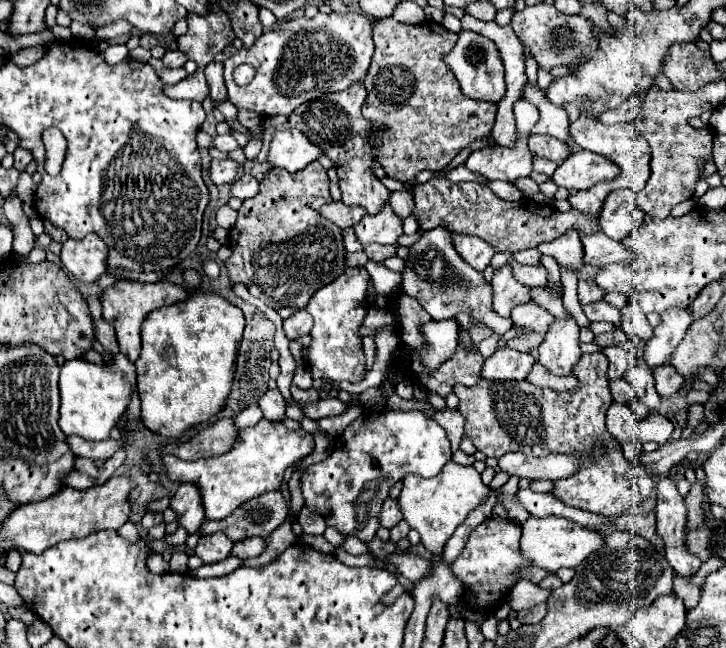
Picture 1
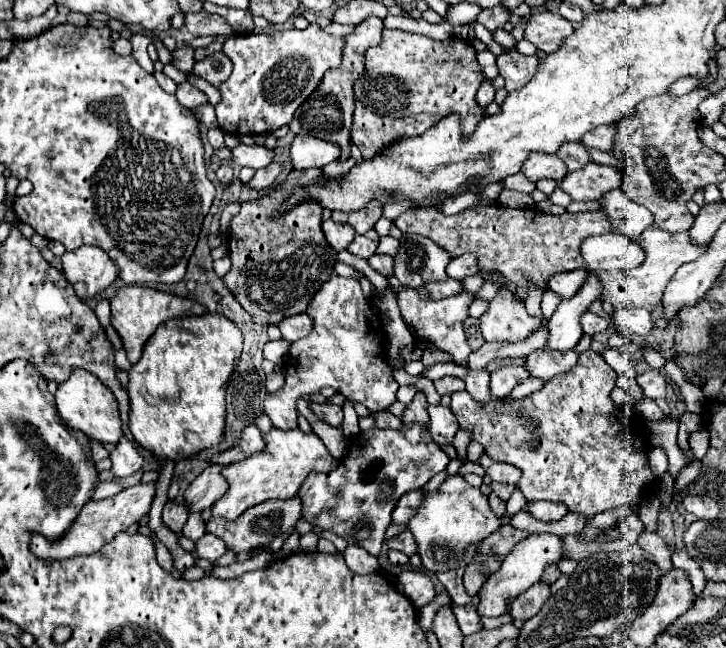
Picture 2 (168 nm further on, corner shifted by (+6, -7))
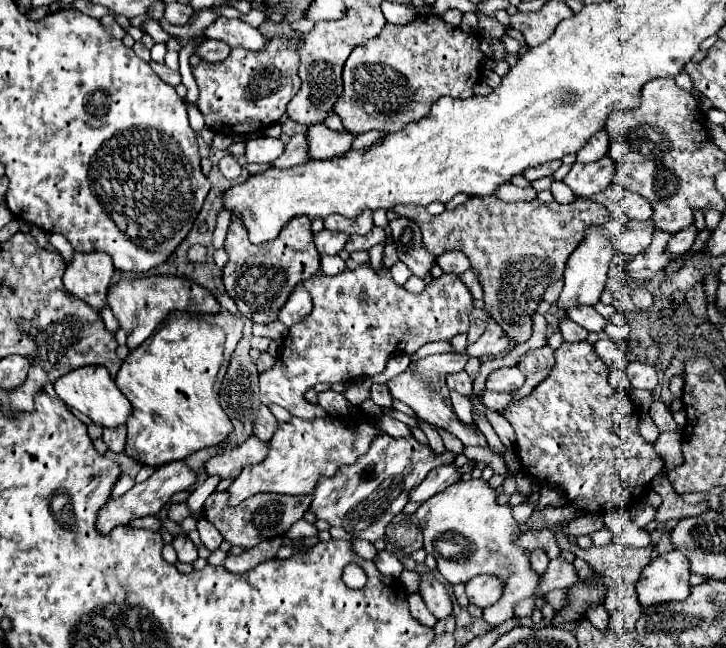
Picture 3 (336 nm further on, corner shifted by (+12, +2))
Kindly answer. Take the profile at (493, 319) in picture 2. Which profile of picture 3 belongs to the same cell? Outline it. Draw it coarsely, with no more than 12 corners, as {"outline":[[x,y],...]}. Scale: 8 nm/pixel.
{"outline":[[488,316],[486,332],[466,346],[472,358],[508,350],[510,338]]}

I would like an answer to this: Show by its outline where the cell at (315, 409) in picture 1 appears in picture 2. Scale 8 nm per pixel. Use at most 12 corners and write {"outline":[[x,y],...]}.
{"outline":[[310,403],[322,421],[332,427],[342,425],[342,407],[334,403]]}

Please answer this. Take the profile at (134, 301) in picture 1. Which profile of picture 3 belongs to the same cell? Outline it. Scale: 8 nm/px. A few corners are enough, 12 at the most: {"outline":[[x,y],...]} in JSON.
{"outline":[[178,276],[120,280],[108,304],[138,348],[172,310],[220,312]]}

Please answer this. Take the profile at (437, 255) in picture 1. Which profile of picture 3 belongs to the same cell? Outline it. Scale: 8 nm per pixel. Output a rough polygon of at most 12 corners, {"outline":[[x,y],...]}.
{"outline":[[406,218],[392,220],[400,262],[426,278],[436,256],[424,250],[420,228]]}

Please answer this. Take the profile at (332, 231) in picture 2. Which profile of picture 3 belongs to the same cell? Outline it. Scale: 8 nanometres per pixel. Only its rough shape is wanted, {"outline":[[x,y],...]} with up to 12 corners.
{"outline":[[324,228],[314,234],[320,254],[338,254],[348,234]]}

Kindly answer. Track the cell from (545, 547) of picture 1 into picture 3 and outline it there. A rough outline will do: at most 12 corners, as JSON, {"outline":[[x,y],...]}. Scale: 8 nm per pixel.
{"outline":[[494,574],[466,582],[468,600],[492,606],[504,594],[504,582]]}

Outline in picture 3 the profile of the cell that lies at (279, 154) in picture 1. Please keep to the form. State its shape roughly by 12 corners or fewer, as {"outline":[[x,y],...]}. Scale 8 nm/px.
{"outline":[[324,124],[306,130],[308,156],[332,158],[350,150],[352,134]]}

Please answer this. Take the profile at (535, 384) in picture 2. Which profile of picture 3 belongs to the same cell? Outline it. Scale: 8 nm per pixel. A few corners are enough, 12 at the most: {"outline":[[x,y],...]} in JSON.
{"outline":[[490,392],[484,398],[486,408],[500,412],[512,402],[512,392]]}

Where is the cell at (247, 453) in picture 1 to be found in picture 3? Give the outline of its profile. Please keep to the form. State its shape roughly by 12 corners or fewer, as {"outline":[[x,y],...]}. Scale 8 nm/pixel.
{"outline":[[326,418],[278,424],[268,456],[232,480],[228,504],[310,494],[378,434]]}

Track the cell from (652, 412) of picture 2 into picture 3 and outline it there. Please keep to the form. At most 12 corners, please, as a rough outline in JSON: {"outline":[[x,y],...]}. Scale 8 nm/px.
{"outline":[[654,400],[650,416],[660,432],[682,428],[662,400]]}

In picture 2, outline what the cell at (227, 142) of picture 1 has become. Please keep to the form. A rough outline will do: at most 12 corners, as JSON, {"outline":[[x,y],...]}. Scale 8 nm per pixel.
{"outline":[[244,145],[232,149],[236,167],[262,169],[274,161],[274,149]]}

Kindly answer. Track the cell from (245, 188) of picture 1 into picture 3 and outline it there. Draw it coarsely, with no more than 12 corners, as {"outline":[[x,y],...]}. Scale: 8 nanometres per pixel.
{"outline":[[304,134],[292,136],[274,168],[290,168],[308,162]]}

